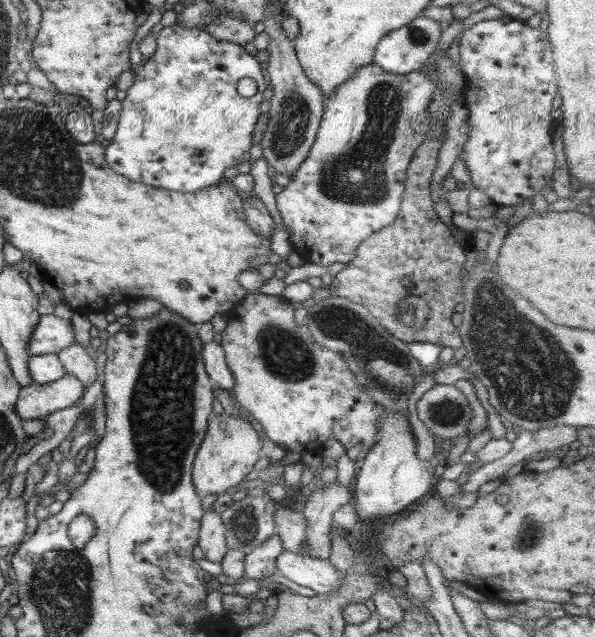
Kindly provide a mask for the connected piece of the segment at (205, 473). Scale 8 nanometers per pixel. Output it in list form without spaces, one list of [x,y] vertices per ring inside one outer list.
[[[215,412],[208,421],[206,437],[202,440],[193,463],[192,480],[195,491],[214,495],[237,487],[254,469],[261,453],[262,440],[246,418]]]

